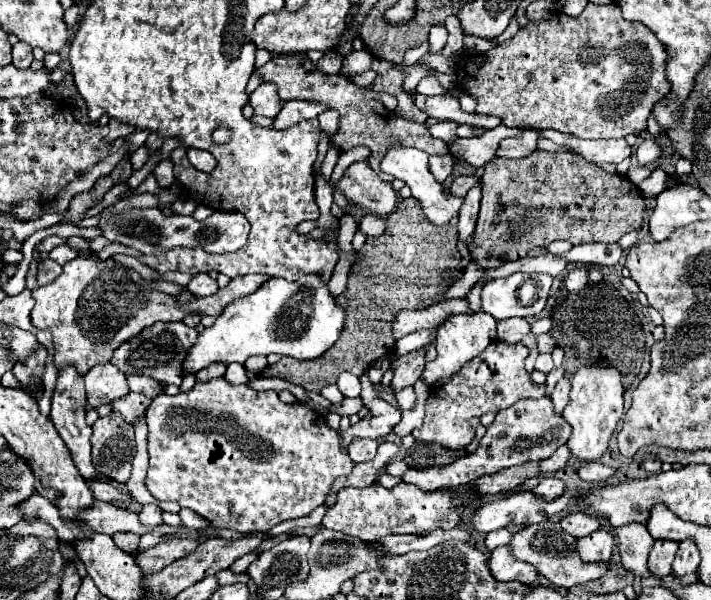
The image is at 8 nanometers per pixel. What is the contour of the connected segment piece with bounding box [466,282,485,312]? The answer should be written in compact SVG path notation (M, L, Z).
M485 282L476 284L468 292L466 298L468 298L468 304L472 312L479 312L481 310L481 290L484 287Z

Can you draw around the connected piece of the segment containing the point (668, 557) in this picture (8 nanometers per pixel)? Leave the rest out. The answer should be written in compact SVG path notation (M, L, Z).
M656 540L652 552L650 552L650 570L656 576L670 574L670 566L674 562L674 556L678 552L678 542L670 540Z

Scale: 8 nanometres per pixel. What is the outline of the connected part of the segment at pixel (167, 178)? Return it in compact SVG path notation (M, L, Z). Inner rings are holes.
M168 159L162 160L154 169L153 174L163 189L170 187L175 179L173 163Z

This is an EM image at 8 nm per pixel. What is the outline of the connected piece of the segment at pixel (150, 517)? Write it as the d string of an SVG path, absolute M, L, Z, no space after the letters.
M144 504L138 516L140 516L142 524L146 524L146 526L156 526L162 522L162 510L156 504Z

